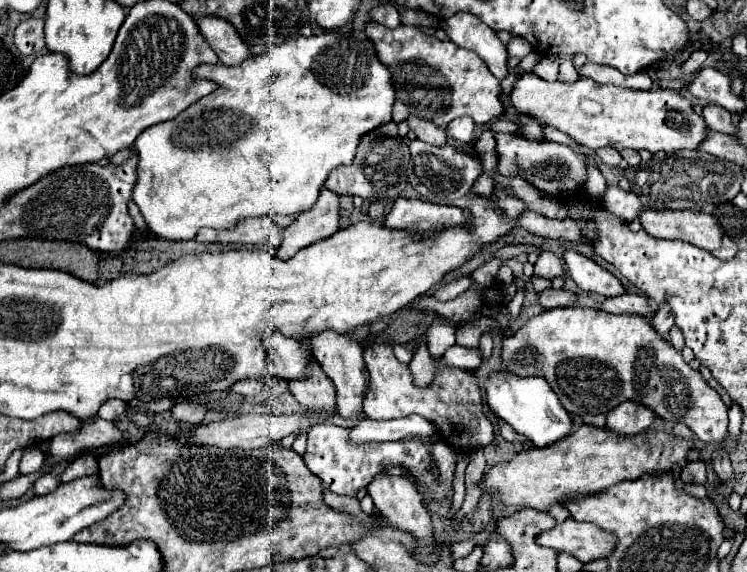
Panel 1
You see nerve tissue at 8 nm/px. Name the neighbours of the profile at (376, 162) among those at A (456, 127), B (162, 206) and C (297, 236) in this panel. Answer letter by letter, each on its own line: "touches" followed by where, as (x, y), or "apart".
A: apart
B: touches (355, 152)
C: touches (331, 191)

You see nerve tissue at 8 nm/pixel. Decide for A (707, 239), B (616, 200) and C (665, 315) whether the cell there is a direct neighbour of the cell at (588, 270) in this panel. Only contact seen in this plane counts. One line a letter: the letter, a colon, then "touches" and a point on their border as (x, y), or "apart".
A: apart
B: apart
C: apart

